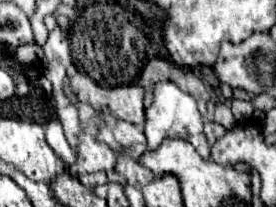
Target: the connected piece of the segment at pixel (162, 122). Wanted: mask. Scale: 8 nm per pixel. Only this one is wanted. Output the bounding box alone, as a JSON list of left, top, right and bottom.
[145,82,209,158]

